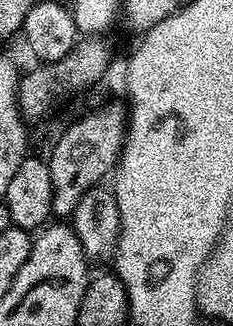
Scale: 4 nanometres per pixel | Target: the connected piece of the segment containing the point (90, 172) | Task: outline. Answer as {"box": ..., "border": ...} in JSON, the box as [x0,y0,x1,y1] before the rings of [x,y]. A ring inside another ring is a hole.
{"box":[46,103,129,217],"border":[[[111,103],[76,123],[71,123],[59,135],[55,148],[51,151],[51,159],[46,160],[49,177],[53,177],[53,205],[51,214],[55,217],[70,217],[73,209],[77,209],[77,201],[85,197],[89,189],[100,186],[103,179],[114,172],[119,155],[123,151],[123,143],[127,140],[129,111],[126,106]]]}

